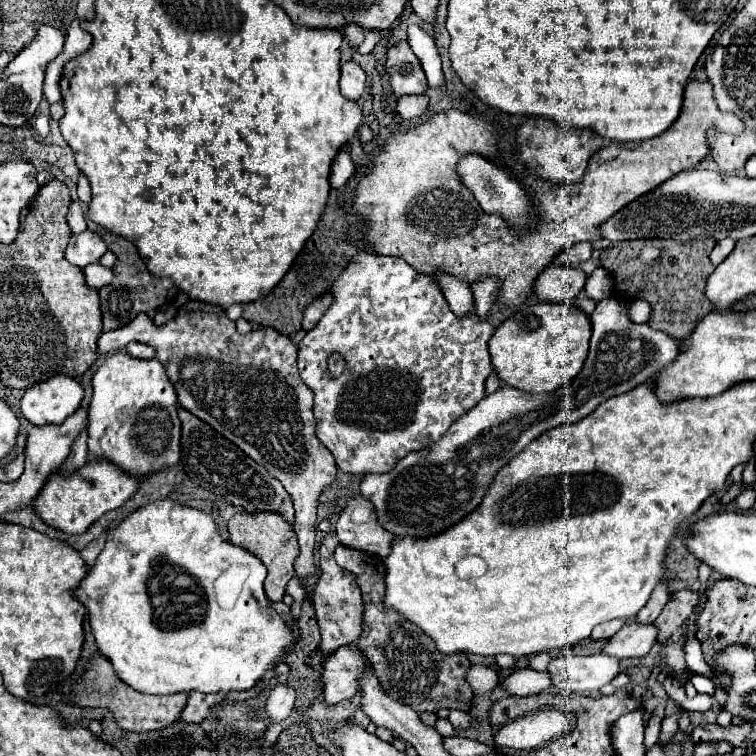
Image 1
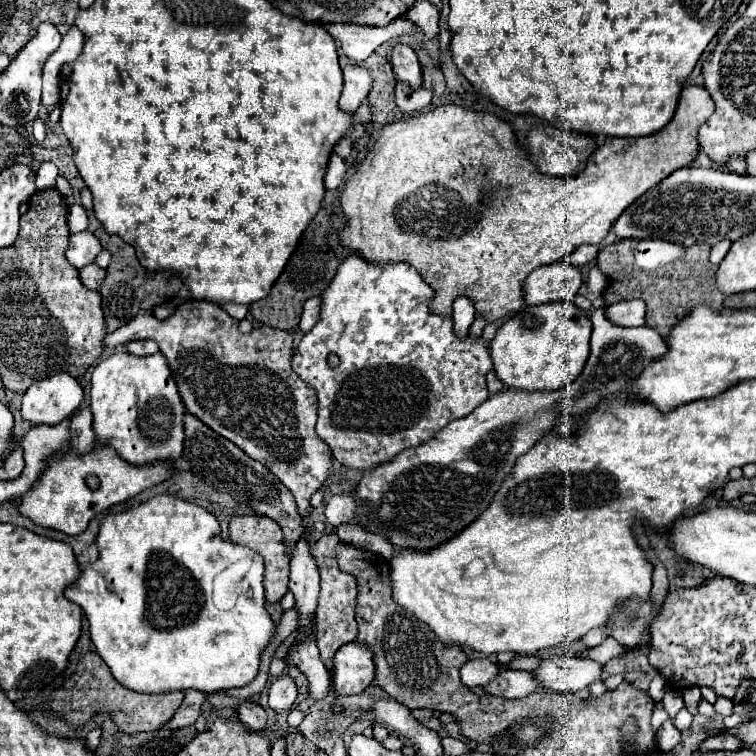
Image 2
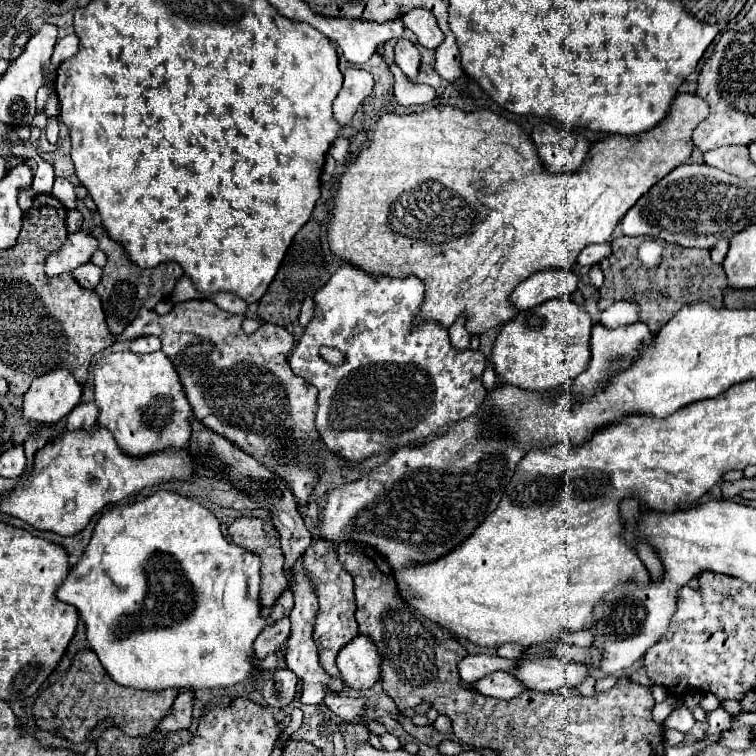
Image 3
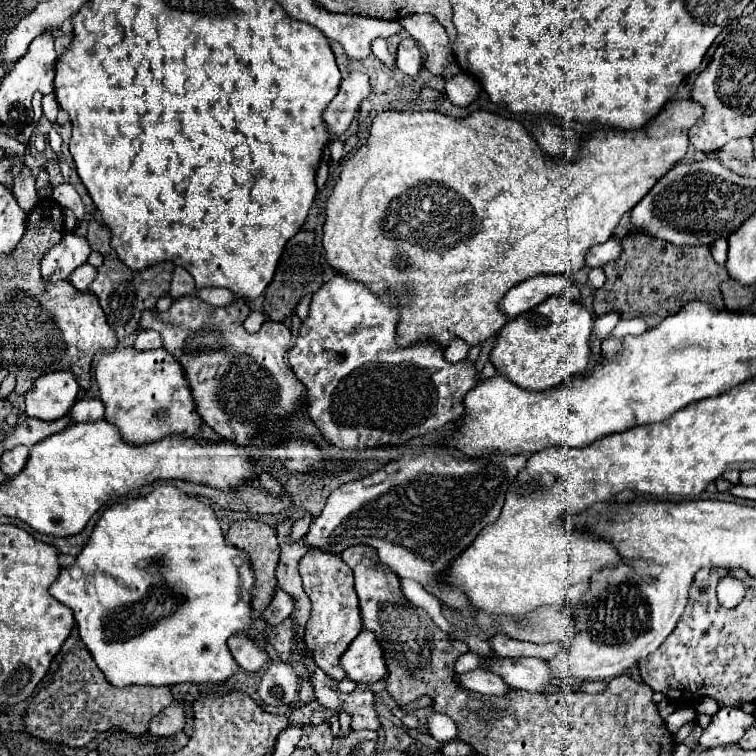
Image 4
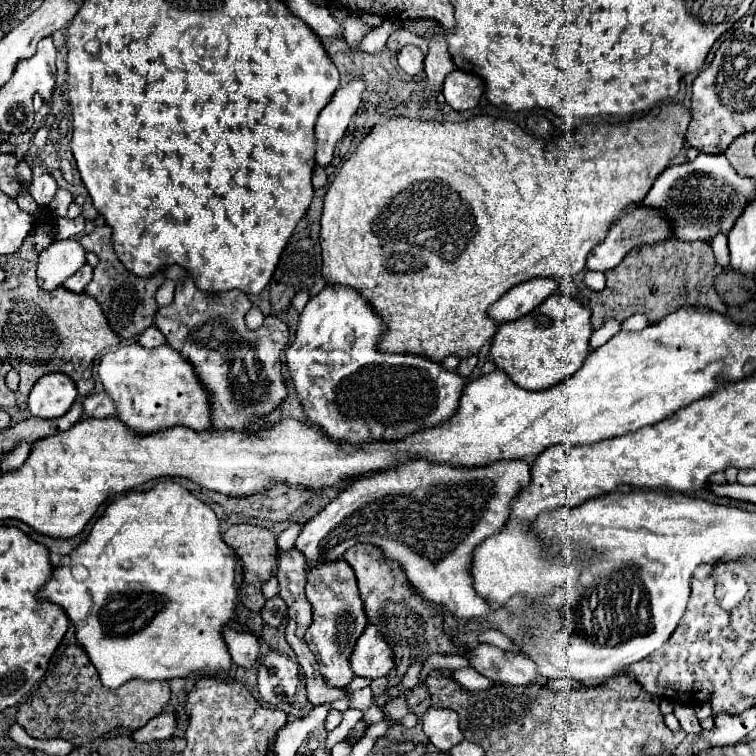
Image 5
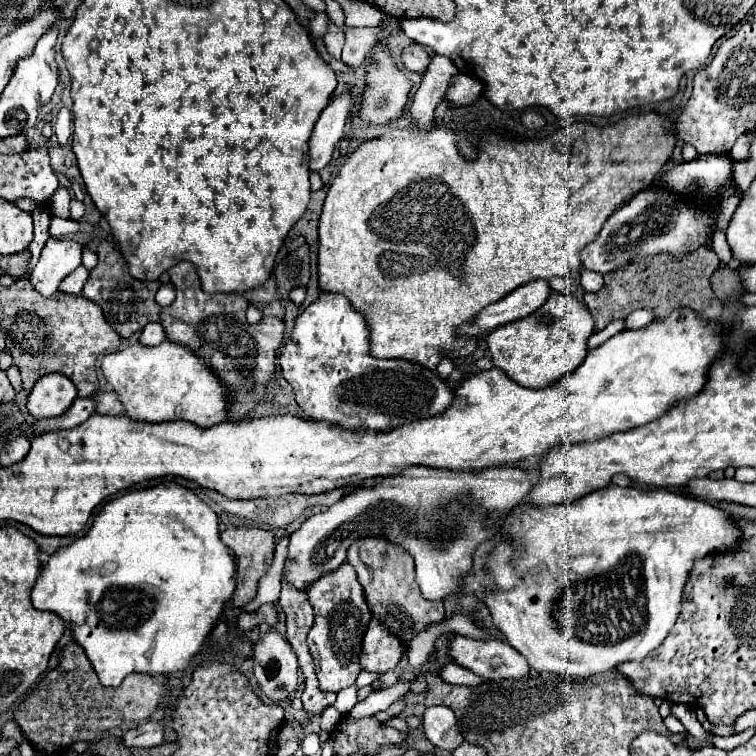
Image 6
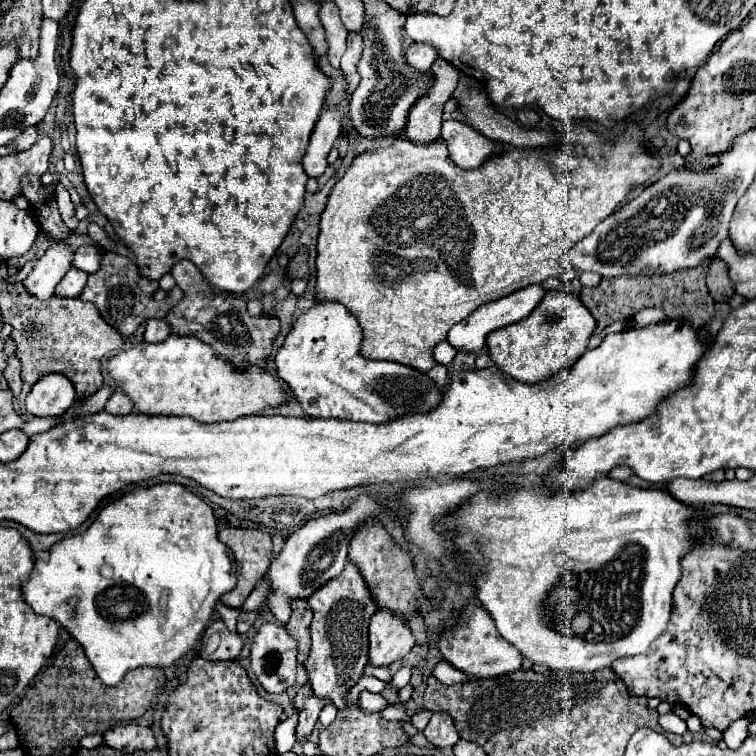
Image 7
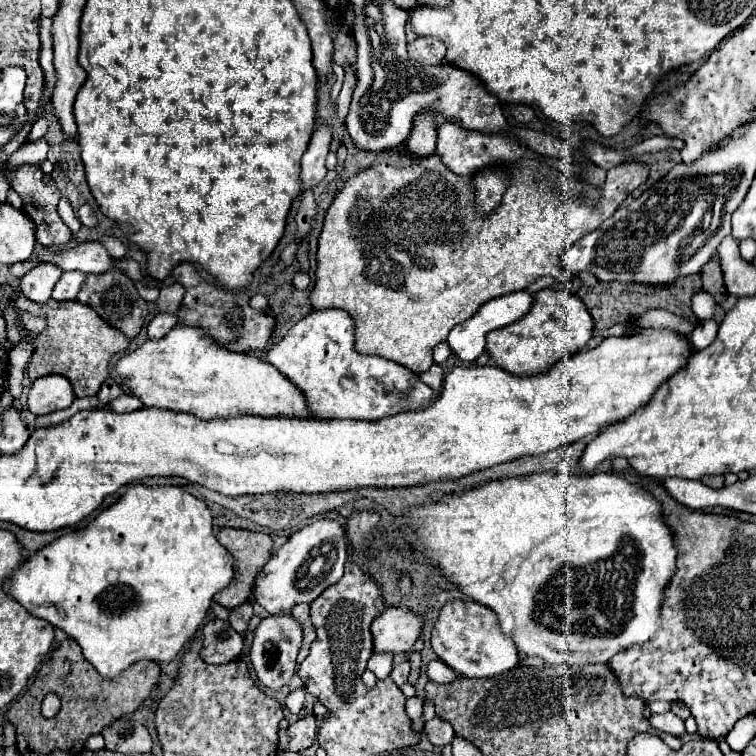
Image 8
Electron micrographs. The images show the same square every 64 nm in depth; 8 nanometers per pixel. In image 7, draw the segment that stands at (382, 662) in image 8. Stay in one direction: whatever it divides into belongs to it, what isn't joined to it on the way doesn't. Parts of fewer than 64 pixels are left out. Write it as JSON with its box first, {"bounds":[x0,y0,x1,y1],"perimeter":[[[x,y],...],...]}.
{"bounds":[364,664,390,682],"perimeter":[[[368,664],[368,666],[364,668],[364,674],[376,676],[376,678],[382,680],[382,682],[388,682],[388,680],[390,680],[390,668],[388,668],[388,666],[372,666],[372,664]]]}

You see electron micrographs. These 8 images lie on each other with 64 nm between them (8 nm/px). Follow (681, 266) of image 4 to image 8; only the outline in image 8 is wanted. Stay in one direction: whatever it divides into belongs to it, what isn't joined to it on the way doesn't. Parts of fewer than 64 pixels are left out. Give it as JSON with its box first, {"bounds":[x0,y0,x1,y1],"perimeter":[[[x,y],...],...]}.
{"bounds":[578,274,702,336],"perimeter":[[[700,274],[696,276],[688,276],[688,278],[680,278],[676,280],[678,284],[672,284],[668,288],[648,288],[648,286],[640,286],[640,284],[632,284],[630,286],[630,292],[622,290],[618,282],[614,284],[600,284],[596,288],[586,288],[582,286],[578,290],[578,296],[580,300],[586,304],[588,312],[592,314],[594,318],[594,336],[600,336],[604,330],[608,330],[610,326],[614,324],[620,324],[620,322],[630,322],[630,320],[636,320],[640,318],[644,312],[648,310],[654,310],[654,308],[662,308],[662,310],[668,310],[672,314],[678,314],[678,316],[684,316],[688,320],[692,320],[694,324],[698,324],[698,318],[694,316],[692,308],[690,308],[690,300],[696,292],[702,290],[702,280],[700,280]]]}

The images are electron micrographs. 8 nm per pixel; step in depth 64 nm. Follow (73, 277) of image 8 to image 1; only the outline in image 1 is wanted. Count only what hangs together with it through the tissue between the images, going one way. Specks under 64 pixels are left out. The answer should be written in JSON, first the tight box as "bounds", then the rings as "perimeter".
{"bounds":[82,264,112,290],"perimeter":[[[90,264],[90,266],[82,268],[82,272],[84,272],[84,278],[86,278],[86,284],[90,288],[96,288],[96,290],[112,280],[112,270],[104,268],[102,264]]]}

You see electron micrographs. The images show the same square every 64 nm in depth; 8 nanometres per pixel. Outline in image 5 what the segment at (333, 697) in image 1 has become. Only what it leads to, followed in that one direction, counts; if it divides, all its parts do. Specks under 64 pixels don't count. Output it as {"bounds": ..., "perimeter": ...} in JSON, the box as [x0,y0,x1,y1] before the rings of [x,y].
{"bounds":[352,624,394,678],"perimeter":[[[368,624],[352,652],[352,670],[356,676],[380,678],[394,668],[394,654],[374,624]]]}

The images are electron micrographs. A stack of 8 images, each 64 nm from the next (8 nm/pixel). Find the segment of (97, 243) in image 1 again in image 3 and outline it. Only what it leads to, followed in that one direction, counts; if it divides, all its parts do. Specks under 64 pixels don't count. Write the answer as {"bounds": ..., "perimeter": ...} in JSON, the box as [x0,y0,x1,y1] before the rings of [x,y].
{"bounds":[46,232,96,276],"perimeter":[[[84,232],[68,234],[68,240],[62,244],[58,252],[52,252],[46,258],[46,276],[60,276],[66,274],[86,262],[90,262],[90,256],[96,252],[96,238]]]}

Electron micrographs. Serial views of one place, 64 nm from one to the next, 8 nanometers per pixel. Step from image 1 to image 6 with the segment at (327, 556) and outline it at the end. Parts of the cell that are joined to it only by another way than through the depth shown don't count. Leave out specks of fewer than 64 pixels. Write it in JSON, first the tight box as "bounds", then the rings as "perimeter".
{"bounds":[308,562,372,692],"perimeter":[[[346,562],[338,572],[322,576],[308,590],[308,600],[314,608],[314,626],[308,632],[308,646],[314,658],[318,688],[324,692],[340,692],[342,688],[354,684],[360,674],[358,660],[362,638],[372,618],[356,570]]]}

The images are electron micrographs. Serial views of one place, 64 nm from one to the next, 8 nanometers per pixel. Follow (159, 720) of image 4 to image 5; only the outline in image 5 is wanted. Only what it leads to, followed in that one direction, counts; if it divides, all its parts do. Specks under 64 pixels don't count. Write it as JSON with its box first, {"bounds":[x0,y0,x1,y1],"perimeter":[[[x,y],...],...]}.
{"bounds":[130,714,176,744],"perimeter":[[[160,714],[160,716],[148,721],[144,728],[134,730],[130,738],[134,742],[142,742],[142,744],[144,742],[154,742],[154,740],[168,740],[172,738],[174,726],[176,726],[174,714]]]}

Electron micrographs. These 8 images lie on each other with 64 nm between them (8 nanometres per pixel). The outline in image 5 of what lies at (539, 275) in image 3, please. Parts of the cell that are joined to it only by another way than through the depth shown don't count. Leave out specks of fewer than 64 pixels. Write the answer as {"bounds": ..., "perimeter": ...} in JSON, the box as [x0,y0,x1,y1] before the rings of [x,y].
{"bounds":[488,278,558,324],"perimeter":[[[532,278],[508,290],[500,300],[496,300],[488,308],[488,318],[500,324],[518,320],[520,316],[540,306],[554,292],[558,292],[558,282],[554,278]]]}

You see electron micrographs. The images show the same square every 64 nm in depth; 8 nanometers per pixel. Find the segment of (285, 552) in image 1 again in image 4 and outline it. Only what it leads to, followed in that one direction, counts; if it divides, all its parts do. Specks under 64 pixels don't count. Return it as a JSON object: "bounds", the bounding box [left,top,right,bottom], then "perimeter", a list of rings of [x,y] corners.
{"bounds":[228,520,280,612],"perimeter":[[[238,520],[230,526],[228,530],[228,544],[236,546],[240,550],[244,550],[252,562],[252,570],[256,574],[256,582],[254,582],[254,592],[252,594],[252,608],[256,612],[264,612],[264,608],[270,604],[272,594],[276,590],[276,564],[278,564],[278,554],[280,554],[280,546],[276,540],[276,530],[272,530],[268,524],[258,522],[258,520]]]}

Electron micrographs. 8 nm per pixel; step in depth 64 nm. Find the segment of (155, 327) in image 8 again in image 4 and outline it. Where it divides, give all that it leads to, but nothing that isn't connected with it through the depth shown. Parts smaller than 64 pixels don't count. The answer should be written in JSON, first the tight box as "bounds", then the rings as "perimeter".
{"bounds":[134,330,162,350],"perimeter":[[[142,330],[138,332],[136,340],[134,340],[134,348],[136,350],[154,350],[154,348],[162,348],[162,338],[156,330]]]}

